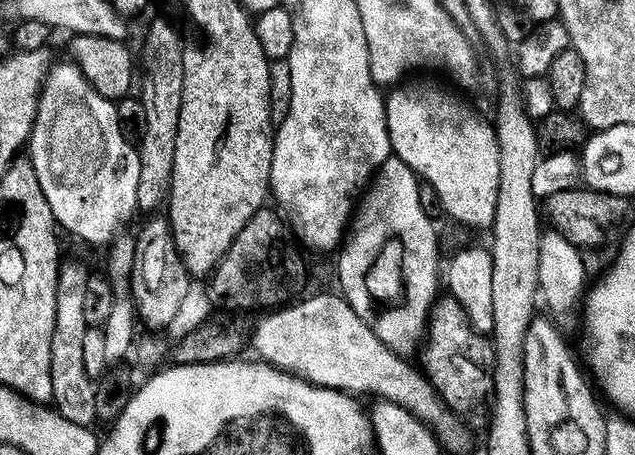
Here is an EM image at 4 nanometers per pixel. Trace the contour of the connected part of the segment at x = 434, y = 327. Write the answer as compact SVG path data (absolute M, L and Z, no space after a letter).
M435 303L430 307L424 344L420 349L420 369L450 412L462 418L467 426L485 426L492 408L491 374L486 365L477 365L472 358L466 357L470 353L470 344L476 338L476 333L466 318L466 312L460 307L450 305Z

